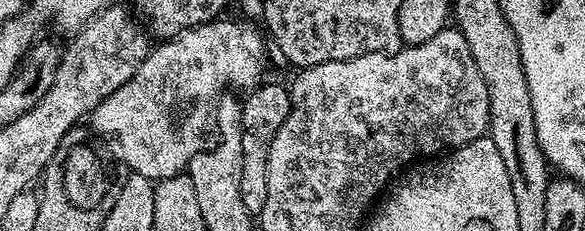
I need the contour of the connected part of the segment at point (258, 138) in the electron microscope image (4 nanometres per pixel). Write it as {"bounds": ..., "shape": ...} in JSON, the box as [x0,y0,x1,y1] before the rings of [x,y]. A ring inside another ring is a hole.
{"bounds":[240,83,291,215],"shape":[[[262,83],[244,98],[242,104],[243,175],[240,180],[240,198],[250,215],[259,215],[263,203],[267,203],[267,163],[271,155],[271,143],[279,135],[279,127],[291,111],[290,90],[281,85]]]}

